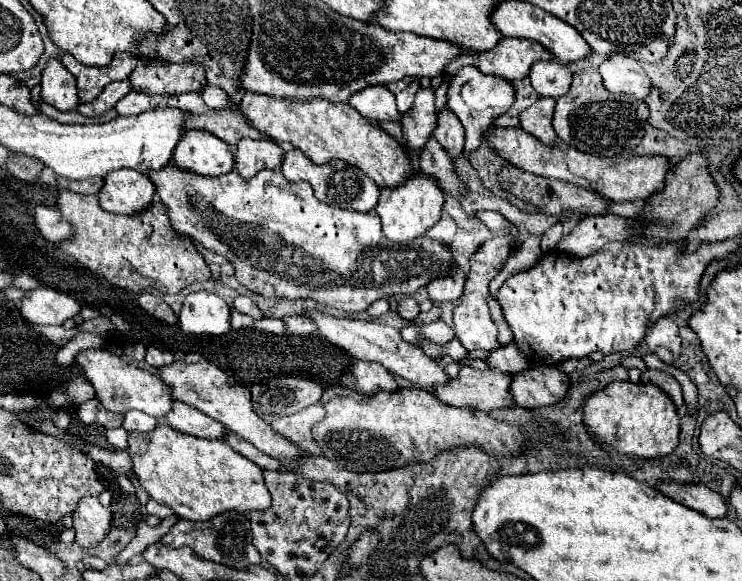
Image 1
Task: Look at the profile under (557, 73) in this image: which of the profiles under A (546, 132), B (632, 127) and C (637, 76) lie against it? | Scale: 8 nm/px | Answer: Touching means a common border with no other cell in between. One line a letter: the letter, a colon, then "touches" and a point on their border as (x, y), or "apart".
A: touches (548, 96)
B: touches (568, 89)
C: apart

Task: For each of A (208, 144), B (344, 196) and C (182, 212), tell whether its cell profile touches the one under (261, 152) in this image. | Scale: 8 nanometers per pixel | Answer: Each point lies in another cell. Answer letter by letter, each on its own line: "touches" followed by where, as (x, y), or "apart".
A: touches (232, 158)
B: touches (282, 158)
C: touches (255, 174)

